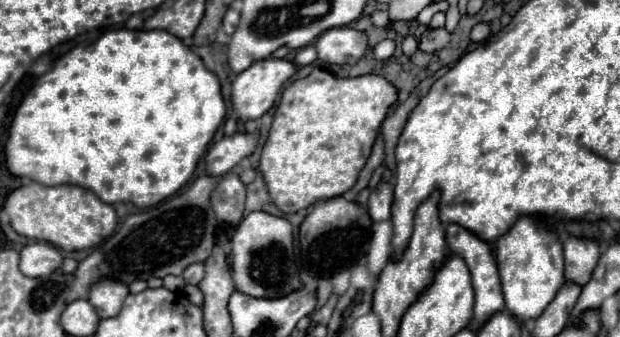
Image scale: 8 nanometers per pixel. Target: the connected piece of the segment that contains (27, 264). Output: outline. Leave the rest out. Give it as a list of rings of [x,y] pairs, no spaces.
[[[29,243],[21,249],[21,273],[27,277],[45,277],[63,265],[63,253],[49,243]]]

